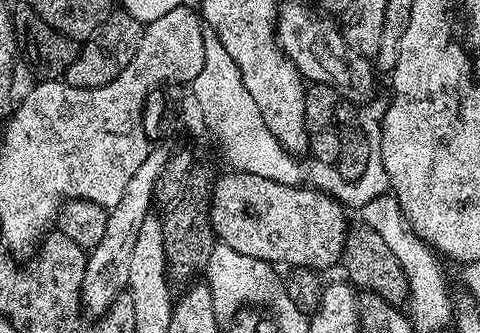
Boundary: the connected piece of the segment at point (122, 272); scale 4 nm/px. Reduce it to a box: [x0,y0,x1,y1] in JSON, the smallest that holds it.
[80,145,168,317]

